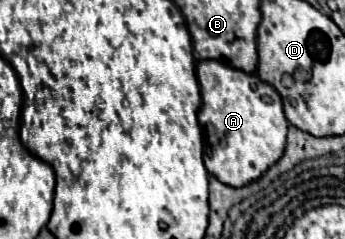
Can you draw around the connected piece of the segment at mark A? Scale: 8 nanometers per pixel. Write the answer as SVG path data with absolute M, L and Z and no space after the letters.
M199 60L195 72L199 78L201 100L203 100L199 110L199 124L205 136L205 148L203 148L205 168L211 174L215 174L221 182L227 182L227 186L245 186L257 180L271 164L275 164L283 156L285 150L289 122L283 114L281 96L271 84L263 82L259 76L247 74L217 60Z

